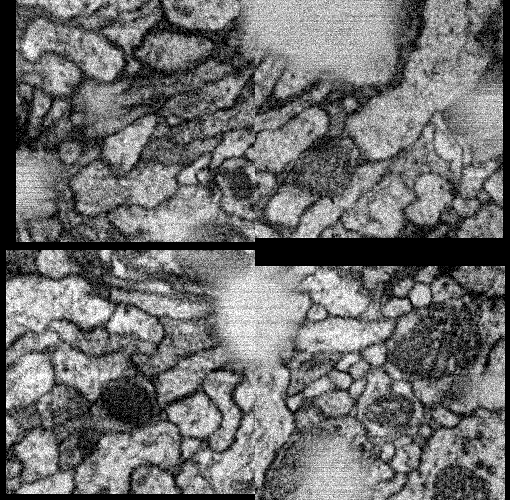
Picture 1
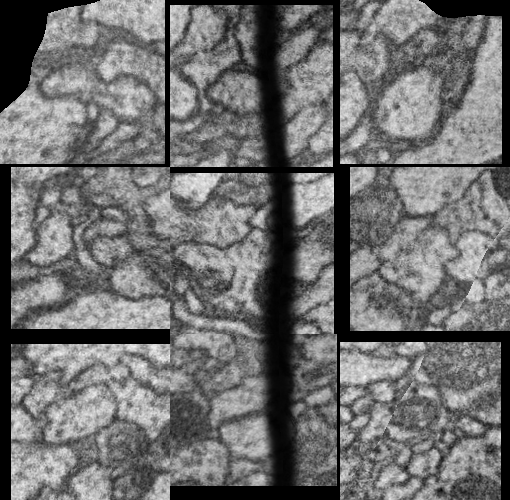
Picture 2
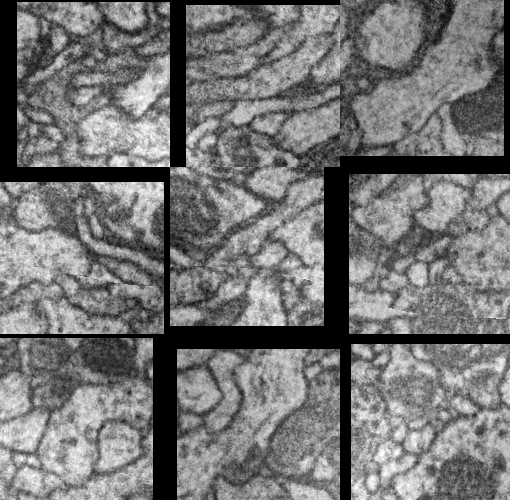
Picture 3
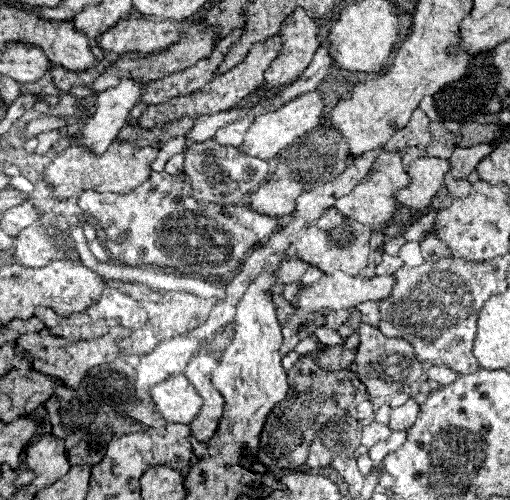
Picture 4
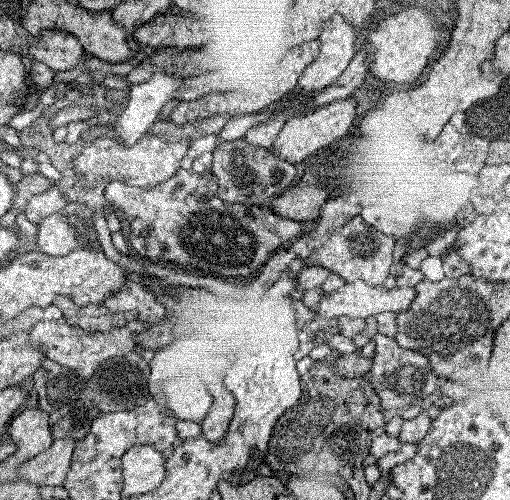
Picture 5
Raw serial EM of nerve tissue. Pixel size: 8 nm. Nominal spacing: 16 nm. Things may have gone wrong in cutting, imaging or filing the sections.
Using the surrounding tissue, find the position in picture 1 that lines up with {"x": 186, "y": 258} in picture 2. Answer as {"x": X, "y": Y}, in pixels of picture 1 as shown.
{"x": 120, "y": 220}

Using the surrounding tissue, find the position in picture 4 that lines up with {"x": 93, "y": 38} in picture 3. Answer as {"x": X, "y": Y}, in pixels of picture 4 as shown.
{"x": 42, "y": 84}

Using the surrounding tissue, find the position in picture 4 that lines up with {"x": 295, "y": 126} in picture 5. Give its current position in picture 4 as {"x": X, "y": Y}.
{"x": 264, "y": 121}

